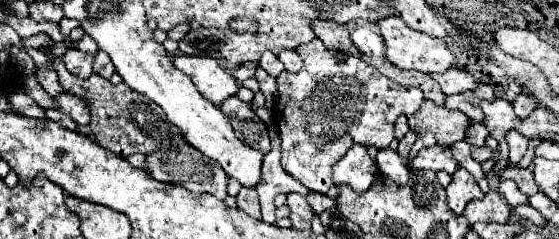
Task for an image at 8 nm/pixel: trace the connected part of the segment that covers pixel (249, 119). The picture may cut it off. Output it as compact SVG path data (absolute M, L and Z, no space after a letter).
M235 95L225 99L221 103L221 111L227 113L227 117L231 119L231 125L235 129L235 135L249 147L261 151L263 155L271 149L269 143L269 135L267 135L267 127L265 123L253 113L249 103L243 103L241 99L237 99Z

